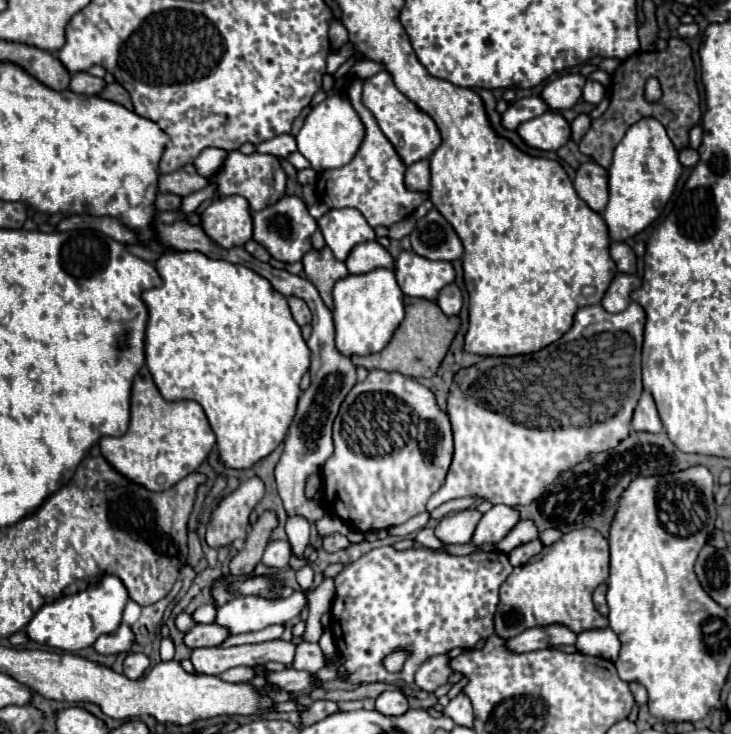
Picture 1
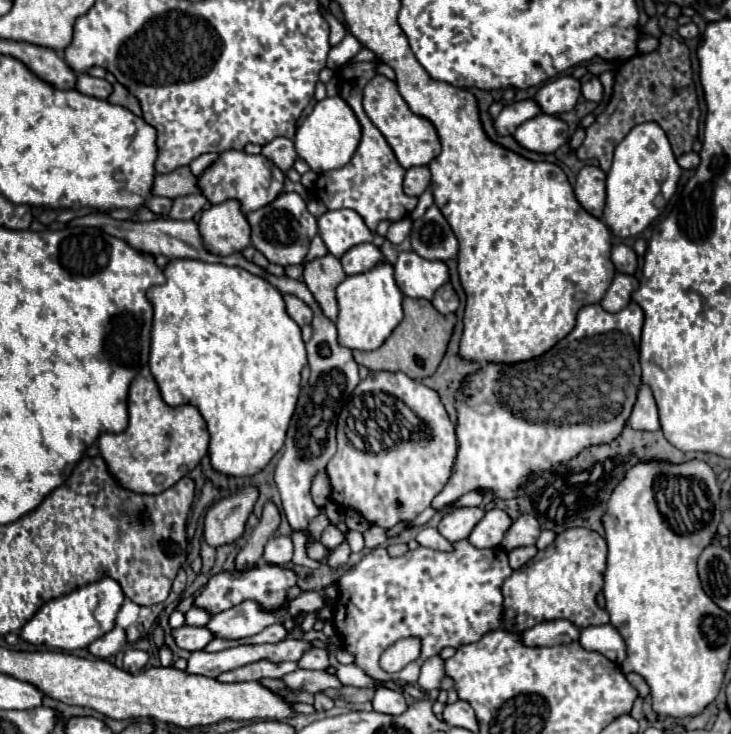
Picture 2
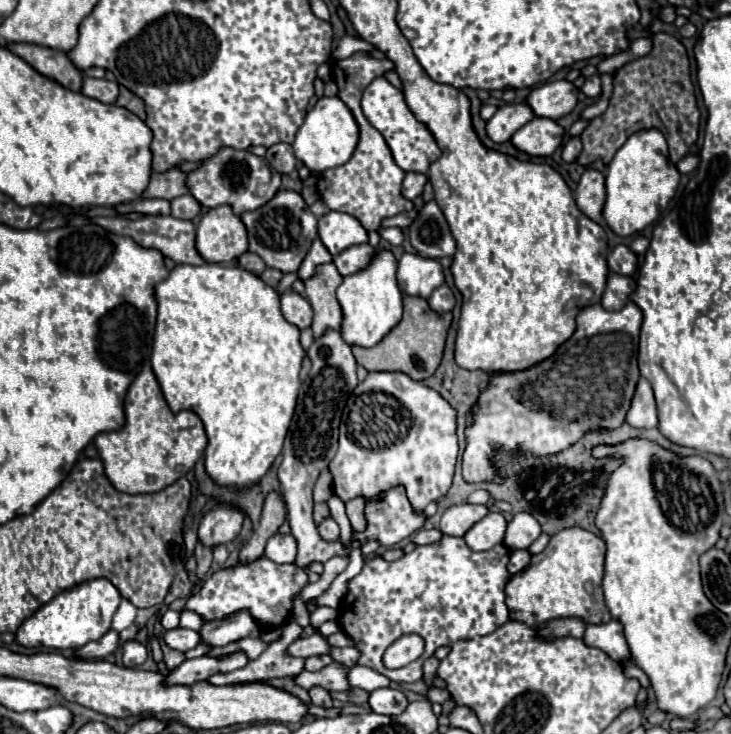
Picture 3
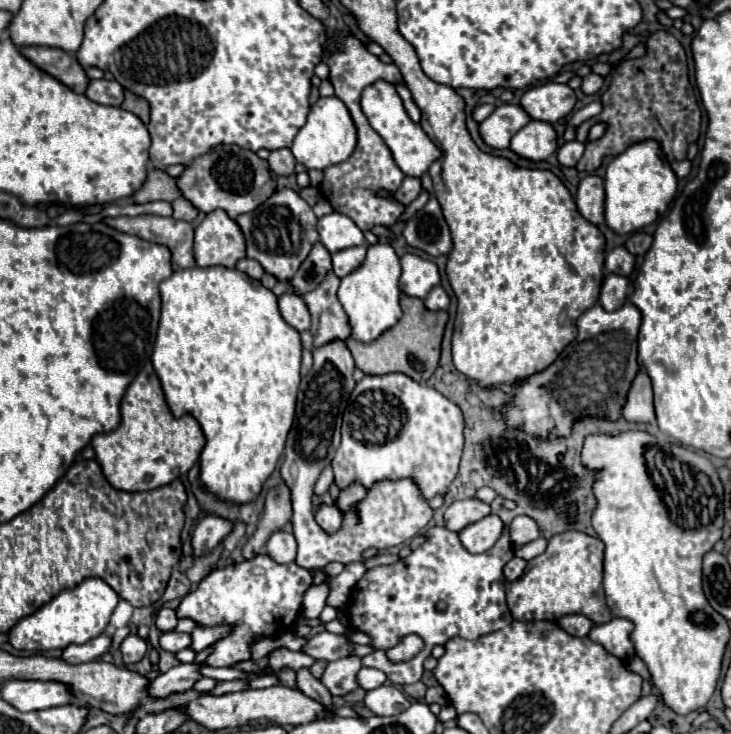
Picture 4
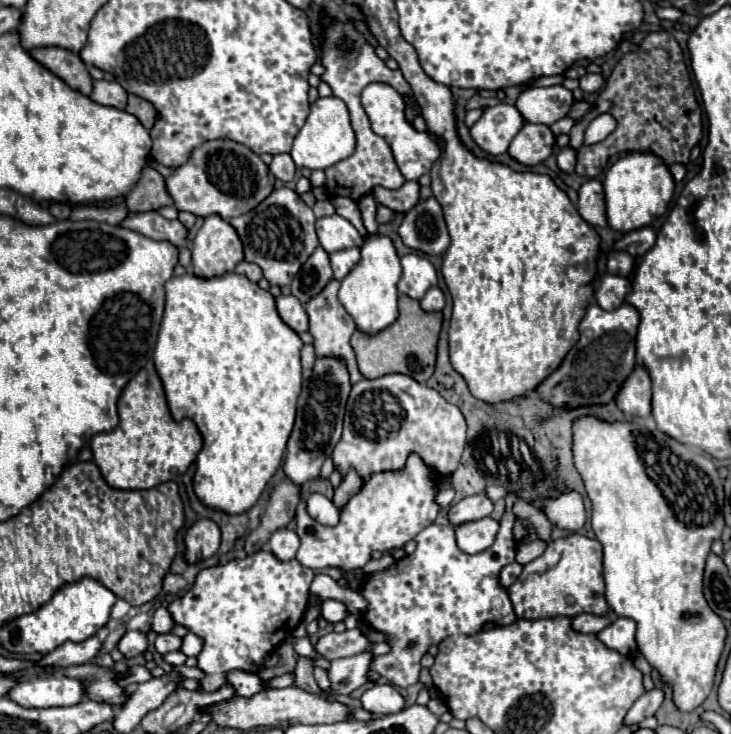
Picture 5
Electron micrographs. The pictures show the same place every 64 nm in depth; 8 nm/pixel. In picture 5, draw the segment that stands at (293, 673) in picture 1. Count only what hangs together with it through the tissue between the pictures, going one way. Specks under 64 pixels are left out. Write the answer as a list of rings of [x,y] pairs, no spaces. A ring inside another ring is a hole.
[[[366,652],[330,662],[328,678],[334,694],[350,694],[362,684],[366,684],[366,672],[370,670],[370,660],[372,654]]]

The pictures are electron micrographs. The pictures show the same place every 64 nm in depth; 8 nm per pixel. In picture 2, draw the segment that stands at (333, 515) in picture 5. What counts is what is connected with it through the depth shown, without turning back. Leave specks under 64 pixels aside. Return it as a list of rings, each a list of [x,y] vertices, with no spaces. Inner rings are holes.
[[[328,526],[326,530],[324,530],[324,534],[322,534],[322,540],[320,540],[328,550],[334,550],[334,548],[338,548],[342,542],[344,542],[344,534],[338,530],[338,528],[334,528],[334,526]]]

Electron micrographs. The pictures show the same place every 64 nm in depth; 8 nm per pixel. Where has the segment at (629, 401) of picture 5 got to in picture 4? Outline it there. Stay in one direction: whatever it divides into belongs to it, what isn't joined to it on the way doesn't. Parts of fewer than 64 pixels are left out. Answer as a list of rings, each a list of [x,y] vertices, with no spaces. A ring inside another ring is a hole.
[[[638,372],[636,380],[632,382],[622,416],[628,422],[654,422],[656,420],[654,402],[652,402],[652,382],[644,372]]]

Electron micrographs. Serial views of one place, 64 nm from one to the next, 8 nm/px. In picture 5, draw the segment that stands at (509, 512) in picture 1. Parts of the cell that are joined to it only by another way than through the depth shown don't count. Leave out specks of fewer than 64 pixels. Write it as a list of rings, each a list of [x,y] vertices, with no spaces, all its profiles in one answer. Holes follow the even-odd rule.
[[[490,516],[482,518],[482,520],[466,522],[456,528],[458,548],[466,554],[478,554],[494,544],[498,528],[500,528],[498,520],[494,520]]]

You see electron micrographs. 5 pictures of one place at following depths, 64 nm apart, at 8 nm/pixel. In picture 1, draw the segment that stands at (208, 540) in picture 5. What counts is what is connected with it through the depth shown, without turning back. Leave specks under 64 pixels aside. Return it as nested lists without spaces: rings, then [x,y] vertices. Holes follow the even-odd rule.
[[[258,476],[244,480],[230,496],[226,496],[210,518],[206,532],[208,546],[220,548],[232,544],[236,538],[244,538],[248,516],[262,496],[264,482]]]

